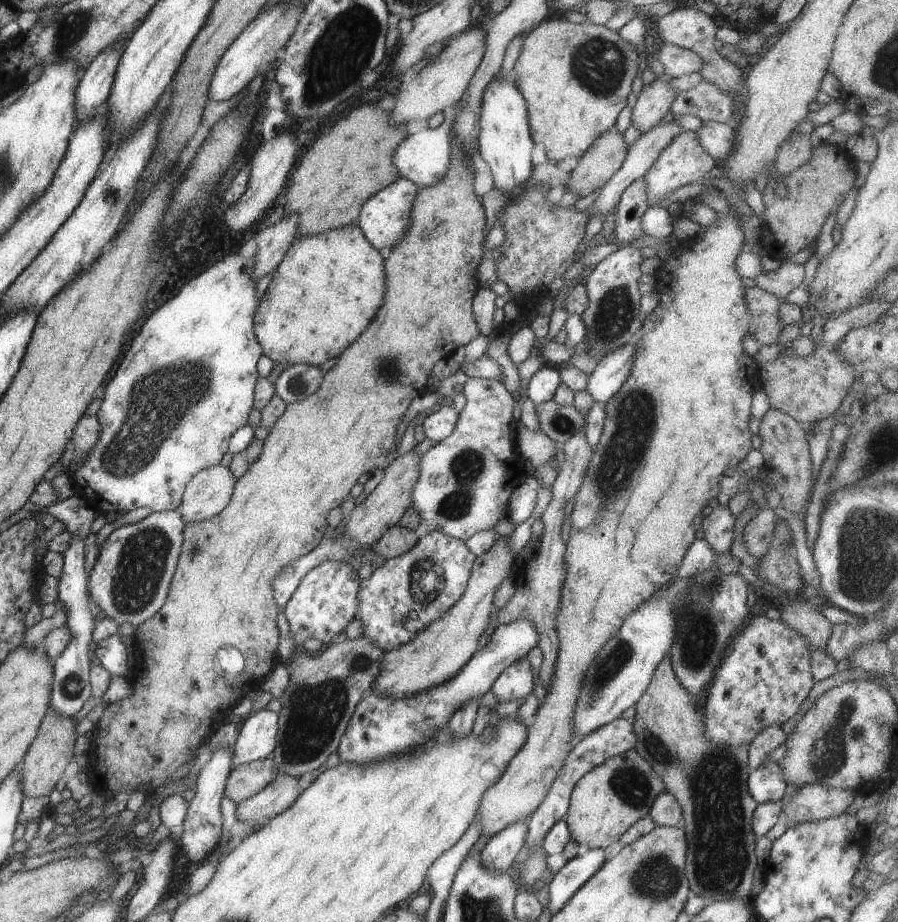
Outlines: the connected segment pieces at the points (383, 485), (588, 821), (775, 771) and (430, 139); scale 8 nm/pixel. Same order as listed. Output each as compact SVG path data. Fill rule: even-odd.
M409 451L396 457L384 470L380 484L362 502L355 506L348 515L349 522L345 527L344 534L352 540L358 541L362 546L372 548L373 544L388 530L399 522L403 512L413 504L411 497L413 486L419 479L420 461L422 453Z
M636 749L610 757L587 772L574 787L565 821L572 840L586 843L590 849L606 849L637 820L646 817L660 792L665 790L662 778Z
M778 761L758 765L748 777L748 788L757 803L783 799L789 784Z
M460 102L455 107L445 108L445 120L435 129L423 129L408 135L398 146L393 154L393 163L402 177L412 180L420 186L432 186L446 177L450 166L451 152L451 123L460 111Z

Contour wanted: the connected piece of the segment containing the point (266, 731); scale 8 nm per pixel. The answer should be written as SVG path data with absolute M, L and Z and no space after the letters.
M265 708L253 712L240 722L230 772L246 763L267 759L273 754L279 731L278 721L279 714Z

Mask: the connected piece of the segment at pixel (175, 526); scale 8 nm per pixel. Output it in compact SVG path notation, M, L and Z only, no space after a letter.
M153 512L144 520L133 524L124 524L102 542L95 564L89 576L89 596L104 610L108 617L114 618L120 625L124 622L136 627L154 616L165 603L174 576L183 543L185 520L179 512Z

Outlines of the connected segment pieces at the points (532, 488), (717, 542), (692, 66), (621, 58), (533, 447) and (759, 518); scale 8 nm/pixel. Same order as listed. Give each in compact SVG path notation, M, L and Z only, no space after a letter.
M528 476L515 488L507 508L507 516L515 525L524 522L532 514L539 486L534 476Z
M724 500L721 501L719 508L713 509L712 513L703 519L703 537L716 552L730 550L735 520L736 517L730 512Z
M661 44L656 58L662 63L663 72L671 77L700 73L705 67L699 54L676 45Z
M564 19L542 20L525 36L525 41L513 66L515 81L526 100L533 142L544 144L551 161L569 154L583 155L591 144L615 124L620 111L632 102L632 81L638 74L642 54L636 46L622 39L618 31L606 25L588 21L572 23Z
M520 420L517 428L517 451L527 460L530 460L535 467L545 464L556 465L556 452L562 449L557 441L552 440L540 429L533 431L526 427Z
M768 507L768 509L764 508L759 511L759 514L744 526L742 532L745 546L754 558L766 556L777 520L776 512Z

